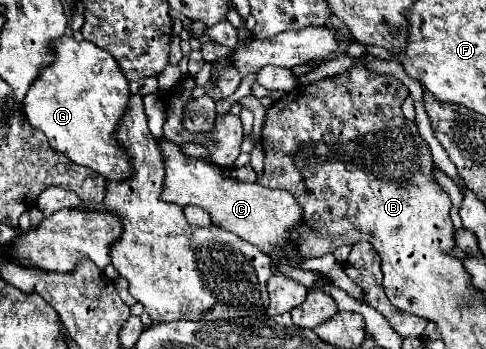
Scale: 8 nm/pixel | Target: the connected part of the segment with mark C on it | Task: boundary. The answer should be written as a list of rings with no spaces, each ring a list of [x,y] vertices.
[[[157,138],[163,164],[165,164],[165,184],[163,184],[163,200],[175,202],[179,206],[197,204],[211,212],[211,220],[215,226],[225,228],[243,240],[251,242],[259,250],[263,250],[267,256],[271,256],[273,264],[277,264],[279,254],[285,256],[283,244],[291,242],[287,232],[293,226],[301,224],[301,206],[289,192],[285,190],[271,190],[265,186],[259,186],[255,182],[241,182],[229,172],[233,168],[221,168],[213,162],[193,158],[183,154],[179,144],[173,144],[171,140]]]

